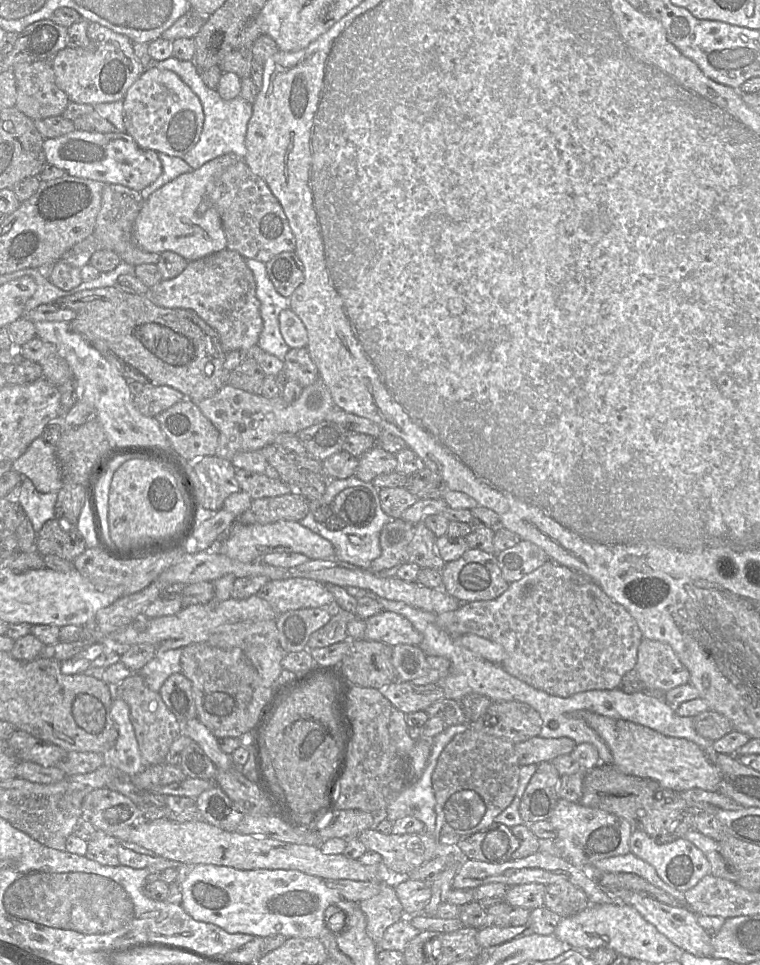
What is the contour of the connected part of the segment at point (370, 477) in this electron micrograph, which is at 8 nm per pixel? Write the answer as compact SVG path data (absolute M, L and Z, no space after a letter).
M374 446L359 458L354 476L364 482L372 482L382 474L395 471L397 460L395 454Z

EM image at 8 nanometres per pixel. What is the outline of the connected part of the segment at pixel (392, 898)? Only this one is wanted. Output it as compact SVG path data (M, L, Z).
M380 881L379 883L380 891L377 895L359 902L366 916L367 934L377 946L386 929L406 917L393 881Z

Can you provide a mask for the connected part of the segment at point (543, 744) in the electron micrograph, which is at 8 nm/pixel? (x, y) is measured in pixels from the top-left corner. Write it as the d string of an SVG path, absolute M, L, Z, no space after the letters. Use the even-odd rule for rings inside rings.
M536 736L514 744L517 760L521 766L553 761L556 757L571 754L576 742L569 737L543 738Z

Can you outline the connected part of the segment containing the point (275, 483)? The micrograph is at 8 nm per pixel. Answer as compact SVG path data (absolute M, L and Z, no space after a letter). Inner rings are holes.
M236 469L236 479L241 491L246 492L252 500L283 496L295 490L281 479L272 479L244 469Z

